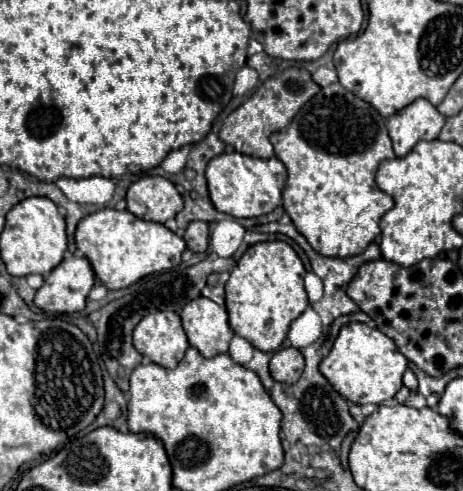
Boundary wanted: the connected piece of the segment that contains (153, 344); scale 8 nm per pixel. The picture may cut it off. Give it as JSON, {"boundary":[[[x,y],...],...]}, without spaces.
{"boundary":[[[174,312],[146,314],[134,328],[134,348],[158,366],[176,368],[188,350],[180,316]]]}

